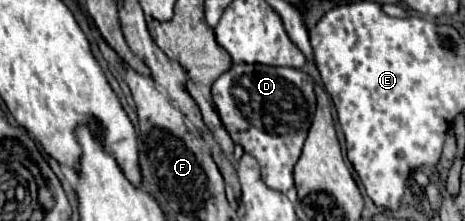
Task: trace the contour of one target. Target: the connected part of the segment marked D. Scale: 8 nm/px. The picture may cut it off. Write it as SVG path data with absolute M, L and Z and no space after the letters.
M234 64L228 72L224 72L212 86L212 100L228 130L234 144L240 144L246 154L252 154L262 170L262 180L280 192L286 192L294 186L292 168L300 158L314 110L316 110L316 94L314 82L308 74L296 68L278 68L278 66L262 66L262 64Z

